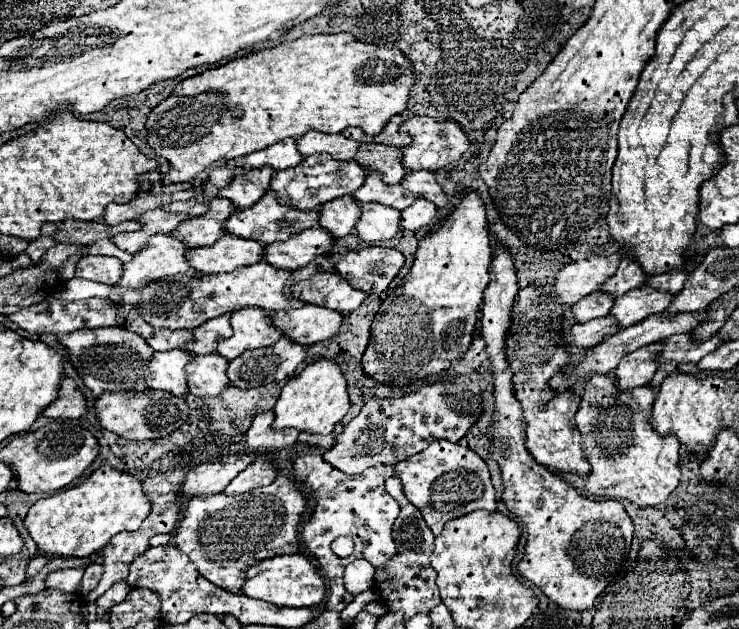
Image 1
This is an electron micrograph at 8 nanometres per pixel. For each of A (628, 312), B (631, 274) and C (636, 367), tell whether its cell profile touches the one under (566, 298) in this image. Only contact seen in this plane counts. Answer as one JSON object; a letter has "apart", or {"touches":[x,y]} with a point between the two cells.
{"A":"apart","B":{"touches":[612,274]},"C":"apart"}

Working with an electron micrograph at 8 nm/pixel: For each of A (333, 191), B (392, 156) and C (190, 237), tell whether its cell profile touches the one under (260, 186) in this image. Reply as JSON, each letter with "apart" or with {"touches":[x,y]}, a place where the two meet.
{"A":{"touches":[271,179]},"B":"apart","C":{"touches":[230,201]}}

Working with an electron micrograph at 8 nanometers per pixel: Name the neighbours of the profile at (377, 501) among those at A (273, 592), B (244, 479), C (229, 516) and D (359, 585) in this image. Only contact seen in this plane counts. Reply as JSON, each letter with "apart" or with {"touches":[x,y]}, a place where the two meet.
{"A":{"touches":[316,566]},"B":"apart","C":{"touches":[299,533]},"D":{"touches":[354,560]}}

